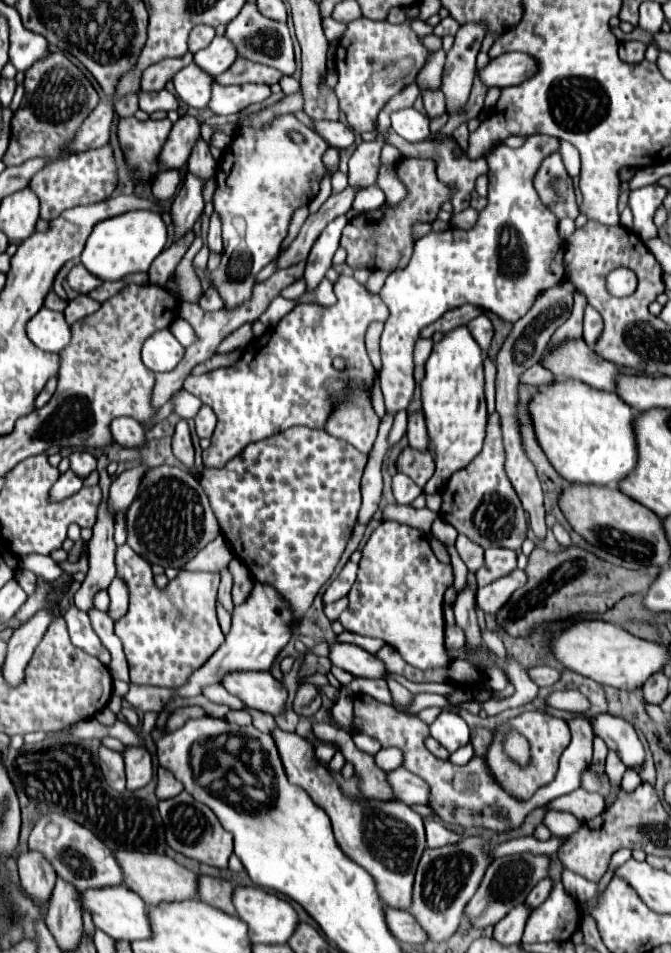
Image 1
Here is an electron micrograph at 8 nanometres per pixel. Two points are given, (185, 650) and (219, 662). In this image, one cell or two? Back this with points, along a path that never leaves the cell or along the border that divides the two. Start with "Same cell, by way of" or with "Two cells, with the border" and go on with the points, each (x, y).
Two cells, with the border (143, 685), (158, 687), (179, 687), (185, 685), (189, 676), (196, 669), (204, 665), (220, 648), (220, 645), (225, 641), (225, 634)

